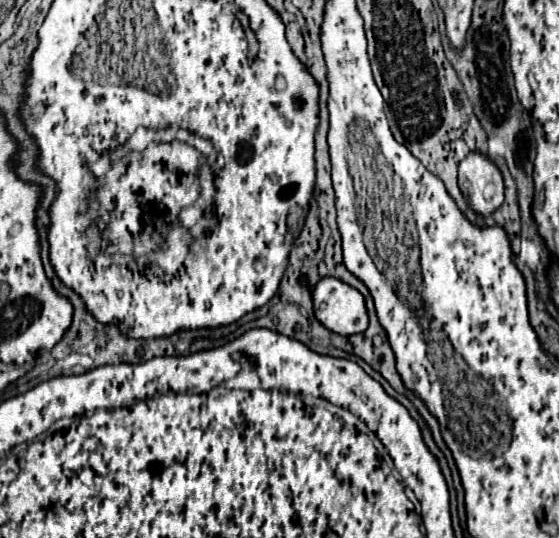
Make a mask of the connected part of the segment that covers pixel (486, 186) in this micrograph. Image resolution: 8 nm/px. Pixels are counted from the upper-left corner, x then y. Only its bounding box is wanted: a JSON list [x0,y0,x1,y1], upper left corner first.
[458,152,504,216]

